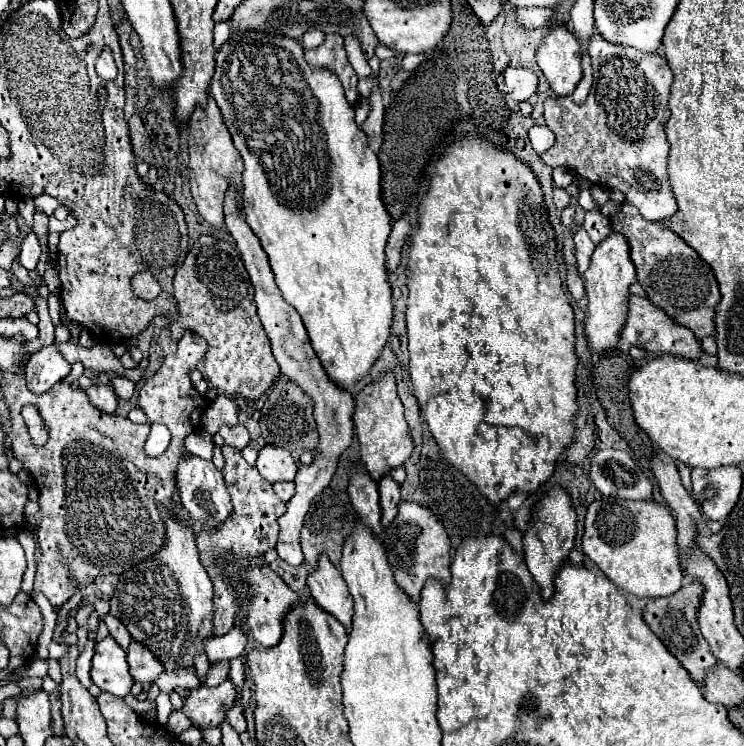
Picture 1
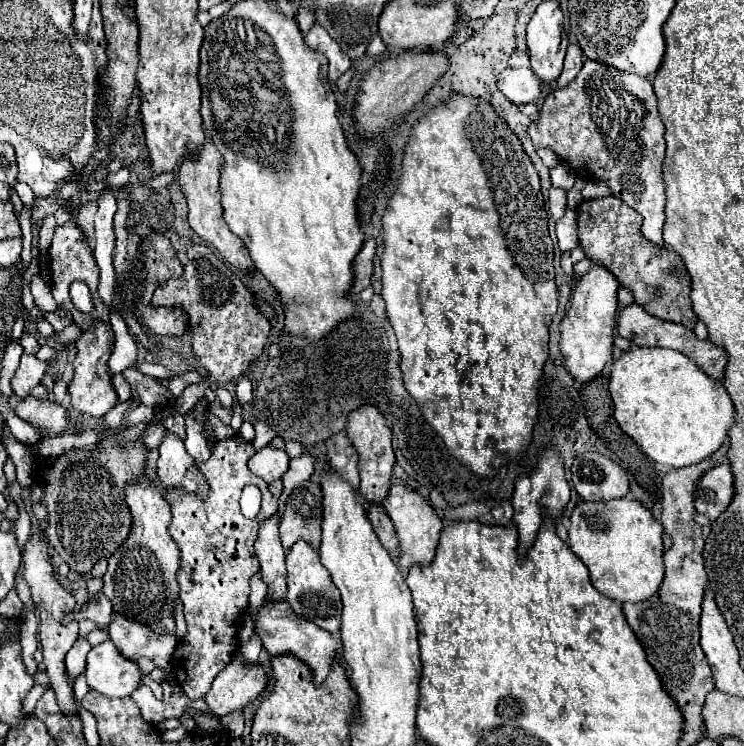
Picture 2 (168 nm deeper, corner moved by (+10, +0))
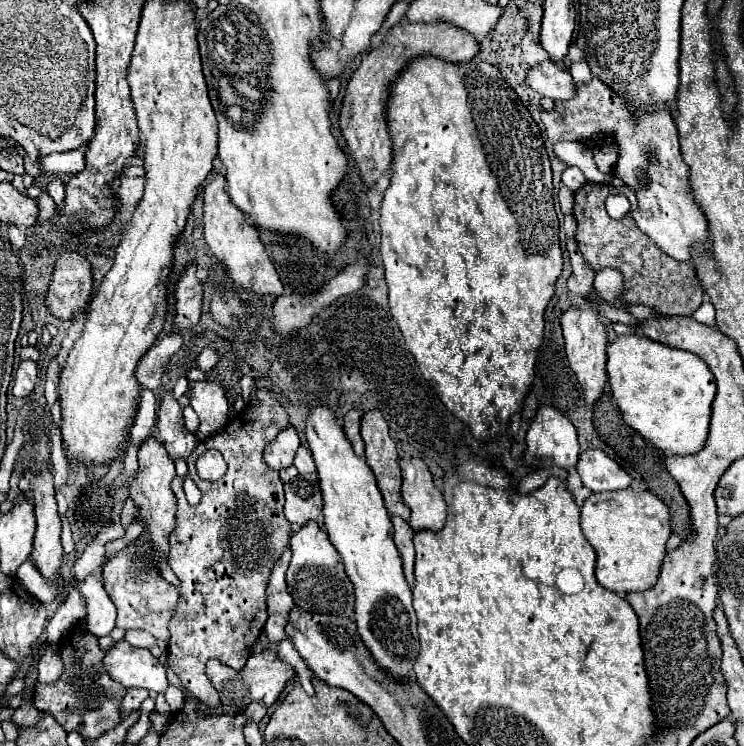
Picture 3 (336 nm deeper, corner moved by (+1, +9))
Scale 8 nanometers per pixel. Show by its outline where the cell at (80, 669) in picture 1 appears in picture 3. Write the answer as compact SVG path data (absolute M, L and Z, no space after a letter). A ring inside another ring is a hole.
M87 578L79 584L79 590L87 600L87 616L81 622L83 630L93 636L109 634L115 628L115 604L107 596L101 578Z

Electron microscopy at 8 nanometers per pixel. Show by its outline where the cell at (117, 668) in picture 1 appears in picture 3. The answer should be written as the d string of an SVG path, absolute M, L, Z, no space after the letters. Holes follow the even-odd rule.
M125 640L115 642L103 658L107 674L123 686L145 688L151 692L165 692L167 674L165 666L143 648L135 648Z

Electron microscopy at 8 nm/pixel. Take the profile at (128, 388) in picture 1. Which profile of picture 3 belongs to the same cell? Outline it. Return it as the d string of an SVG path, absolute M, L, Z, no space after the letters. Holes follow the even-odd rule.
M169 334L163 340L165 340L165 346L157 344L153 348L149 348L147 354L139 360L137 370L135 370L137 382L151 388L151 390L155 390L159 386L159 380L163 376L167 362L181 348L181 338L177 334Z

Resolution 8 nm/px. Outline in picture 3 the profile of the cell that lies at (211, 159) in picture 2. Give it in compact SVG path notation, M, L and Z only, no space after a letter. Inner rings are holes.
M215 172L207 180L207 186L203 188L203 204L205 204L205 214L203 214L203 228L205 228L205 242L209 244L211 252L227 266L231 280L247 290L253 290L261 296L281 296L283 294L283 284L279 280L277 268L269 254L265 252L263 242L259 240L259 232L255 226L245 222L243 212L231 204L227 192L225 192L225 176Z

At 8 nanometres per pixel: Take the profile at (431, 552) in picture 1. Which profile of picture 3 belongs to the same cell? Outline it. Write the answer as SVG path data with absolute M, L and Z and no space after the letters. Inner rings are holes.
M403 458L399 464L403 474L401 498L403 504L411 510L409 526L415 532L439 532L447 520L447 502L443 500L443 494L435 488L431 472L419 458Z

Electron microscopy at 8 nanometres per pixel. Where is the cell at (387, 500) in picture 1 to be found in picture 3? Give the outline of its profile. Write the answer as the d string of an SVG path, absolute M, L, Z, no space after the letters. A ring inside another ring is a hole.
M393 516L393 528L395 528L395 534L393 534L393 540L401 552L401 558L403 558L403 570L405 570L405 576L409 580L409 584L413 584L413 560L415 560L415 550L413 550L413 530L409 528L409 524L399 518L399 516Z

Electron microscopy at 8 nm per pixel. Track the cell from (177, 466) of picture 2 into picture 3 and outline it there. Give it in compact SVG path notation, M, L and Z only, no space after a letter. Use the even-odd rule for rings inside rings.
M171 392L163 394L163 402L159 406L159 438L165 444L167 454L173 460L187 460L187 456L193 452L197 438L193 432L189 432L183 424L183 414L181 406L177 404L175 396Z

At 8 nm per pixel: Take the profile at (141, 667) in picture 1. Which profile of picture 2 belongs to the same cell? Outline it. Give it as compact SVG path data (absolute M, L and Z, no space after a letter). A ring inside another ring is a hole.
M114 613L108 635L124 657L132 661L148 657L160 669L172 669L170 659L178 643L174 633L156 633L140 621L130 621L130 617L118 617L118 613Z

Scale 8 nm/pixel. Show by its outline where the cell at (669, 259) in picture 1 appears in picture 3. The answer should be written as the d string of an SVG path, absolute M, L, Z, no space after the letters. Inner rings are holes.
M587 182L583 188L575 192L575 208L573 216L577 218L577 246L587 260L587 264L597 272L603 266L611 266L625 276L623 300L631 304L643 304L653 308L663 316L691 316L703 302L703 288L697 282L695 268L687 262L673 260L663 254L653 240L649 240L633 220L633 214L625 214L621 220L609 218L605 210L605 198L609 194L623 194L631 202L631 210L637 208L637 198L631 188L621 186L613 188L609 184L593 184Z

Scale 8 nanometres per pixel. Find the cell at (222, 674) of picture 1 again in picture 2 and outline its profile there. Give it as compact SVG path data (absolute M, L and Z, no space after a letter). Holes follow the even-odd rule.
M234 435L214 445L212 455L204 463L196 463L198 471L210 485L206 499L186 493L184 489L166 489L164 499L172 507L170 535L180 549L178 585L180 599L184 603L184 617L188 633L178 639L172 657L174 677L188 699L202 699L214 681L214 677L232 661L240 649L238 629L248 609L250 579L260 571L254 555L254 541L258 537L260 521L272 517L278 511L278 501L268 491L268 483L250 473L248 459L256 453L252 441ZM246 483L258 485L262 491L262 509L254 519L246 519L240 513L240 493Z

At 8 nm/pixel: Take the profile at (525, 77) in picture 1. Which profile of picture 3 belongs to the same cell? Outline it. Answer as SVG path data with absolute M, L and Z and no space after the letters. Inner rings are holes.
M551 60L529 68L525 82L539 96L549 96L553 100L567 100L567 96L575 94L575 82L569 70Z

